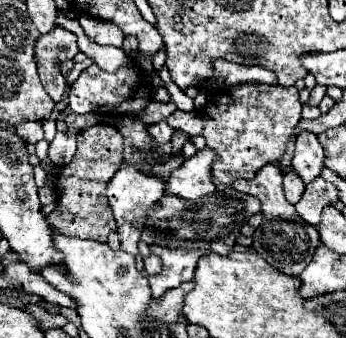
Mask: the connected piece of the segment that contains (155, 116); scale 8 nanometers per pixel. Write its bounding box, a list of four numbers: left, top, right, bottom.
[139,101,175,125]

